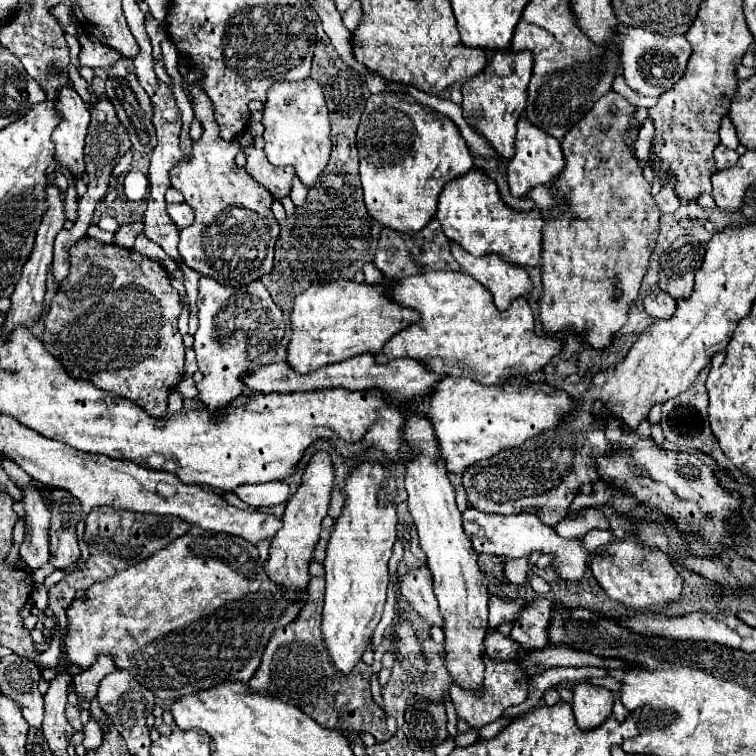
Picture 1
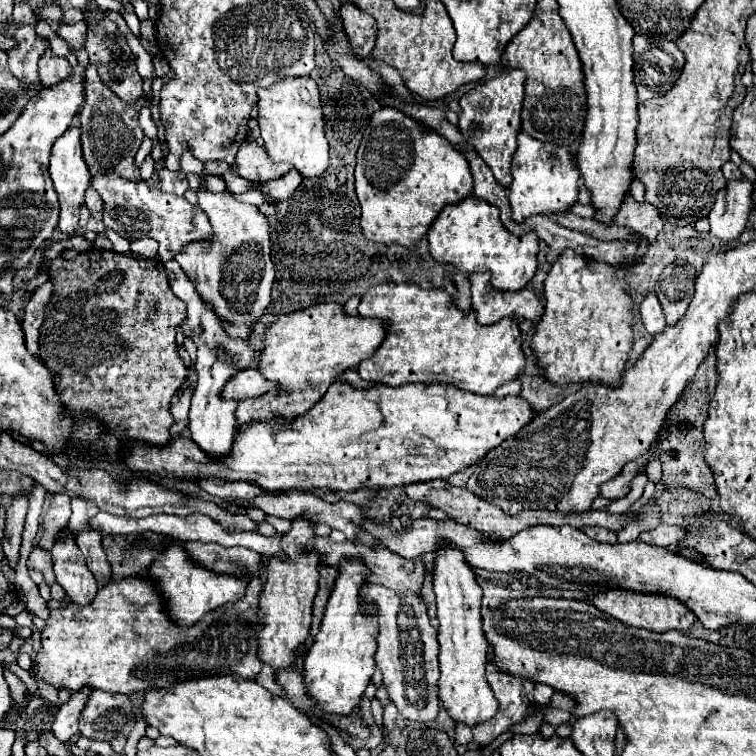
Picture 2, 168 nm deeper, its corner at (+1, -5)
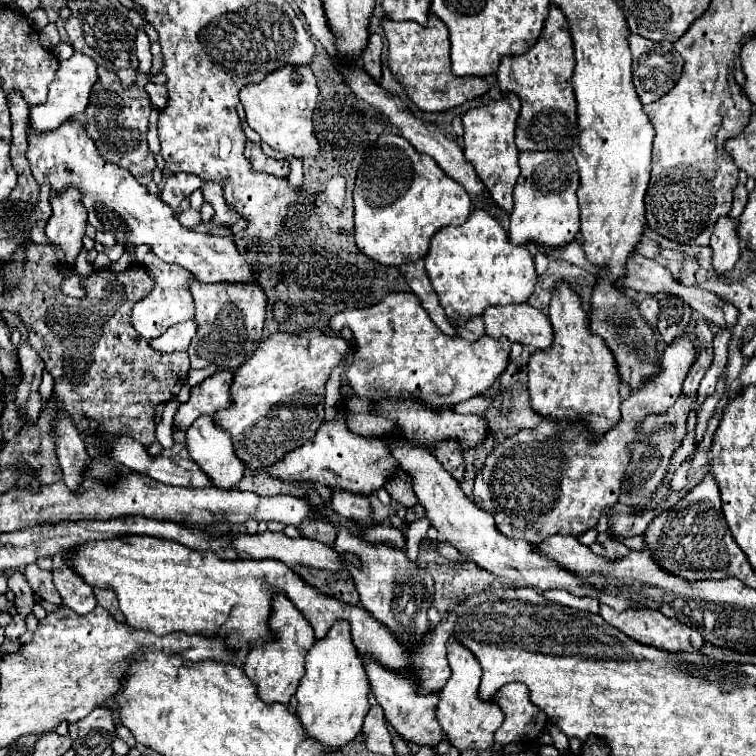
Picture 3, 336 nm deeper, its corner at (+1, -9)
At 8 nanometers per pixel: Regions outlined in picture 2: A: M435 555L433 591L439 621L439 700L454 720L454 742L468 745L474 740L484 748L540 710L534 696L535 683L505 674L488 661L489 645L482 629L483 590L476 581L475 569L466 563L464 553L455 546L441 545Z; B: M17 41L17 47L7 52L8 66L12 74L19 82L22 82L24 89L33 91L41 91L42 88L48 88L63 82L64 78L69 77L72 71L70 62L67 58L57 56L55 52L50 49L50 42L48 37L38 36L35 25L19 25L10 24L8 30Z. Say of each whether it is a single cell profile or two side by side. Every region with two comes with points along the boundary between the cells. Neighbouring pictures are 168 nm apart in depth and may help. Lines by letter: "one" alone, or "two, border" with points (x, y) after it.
A: two, border (489, 661), (486, 680), (498, 702), (497, 711), (474, 727), (455, 723)
B: two, border (49, 49), (37, 61), (39, 81), (42, 87)

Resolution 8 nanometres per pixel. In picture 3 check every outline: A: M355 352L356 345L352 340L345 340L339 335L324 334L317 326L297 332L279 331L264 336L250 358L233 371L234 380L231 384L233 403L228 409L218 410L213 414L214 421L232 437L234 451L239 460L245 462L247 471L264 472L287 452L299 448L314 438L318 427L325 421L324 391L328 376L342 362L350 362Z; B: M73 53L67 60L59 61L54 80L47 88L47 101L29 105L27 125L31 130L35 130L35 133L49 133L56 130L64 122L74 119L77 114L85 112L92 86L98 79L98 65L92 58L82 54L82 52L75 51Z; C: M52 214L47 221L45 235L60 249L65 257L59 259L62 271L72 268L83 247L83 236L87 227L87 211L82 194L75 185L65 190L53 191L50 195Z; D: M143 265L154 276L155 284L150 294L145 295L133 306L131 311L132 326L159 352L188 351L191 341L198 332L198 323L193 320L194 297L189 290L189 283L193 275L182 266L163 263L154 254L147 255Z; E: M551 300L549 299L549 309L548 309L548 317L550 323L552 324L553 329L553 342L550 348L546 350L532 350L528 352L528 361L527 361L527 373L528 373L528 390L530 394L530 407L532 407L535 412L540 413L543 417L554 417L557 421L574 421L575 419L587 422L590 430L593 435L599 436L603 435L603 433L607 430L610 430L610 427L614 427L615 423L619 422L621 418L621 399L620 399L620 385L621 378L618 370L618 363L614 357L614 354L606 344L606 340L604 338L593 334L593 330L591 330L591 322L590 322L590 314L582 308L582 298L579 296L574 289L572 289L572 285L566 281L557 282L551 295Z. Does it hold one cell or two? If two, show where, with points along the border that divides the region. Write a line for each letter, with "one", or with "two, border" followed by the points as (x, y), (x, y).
A: one
B: one
C: one
D: two, border (192, 319), (185, 319), (174, 323), (160, 335), (149, 340)
E: one

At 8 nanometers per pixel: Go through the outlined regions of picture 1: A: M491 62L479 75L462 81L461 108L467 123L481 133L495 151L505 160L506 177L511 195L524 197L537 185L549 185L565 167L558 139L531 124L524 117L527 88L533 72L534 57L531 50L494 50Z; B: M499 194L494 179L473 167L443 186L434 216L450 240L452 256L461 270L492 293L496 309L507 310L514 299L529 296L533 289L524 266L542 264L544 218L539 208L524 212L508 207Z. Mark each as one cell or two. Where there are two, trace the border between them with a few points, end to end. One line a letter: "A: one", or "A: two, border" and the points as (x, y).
A: two, border (523, 117), (520, 117), (515, 124), (514, 151), (512, 156), (505, 161)
B: two, border (450, 241), (455, 241), (475, 256), (498, 253), (509, 263), (519, 264), (523, 267)

